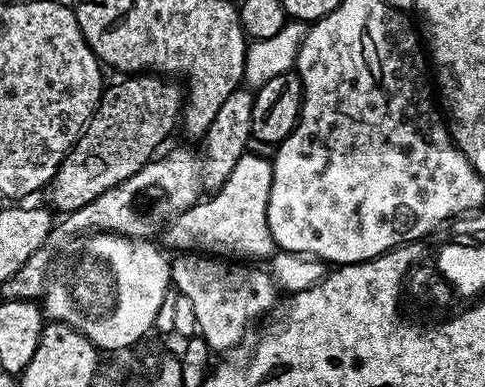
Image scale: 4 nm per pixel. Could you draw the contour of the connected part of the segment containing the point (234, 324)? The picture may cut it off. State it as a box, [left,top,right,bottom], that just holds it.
[170,252,280,354]

